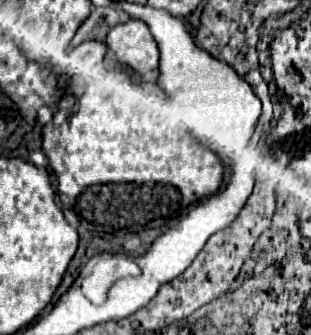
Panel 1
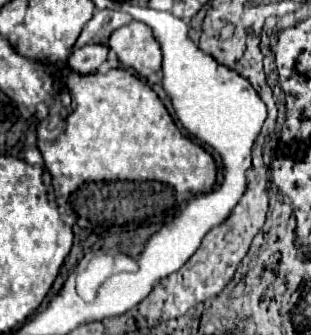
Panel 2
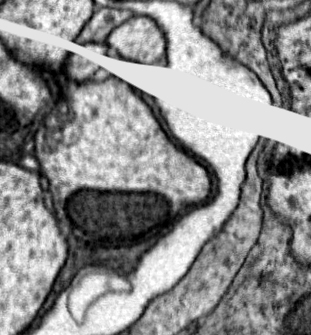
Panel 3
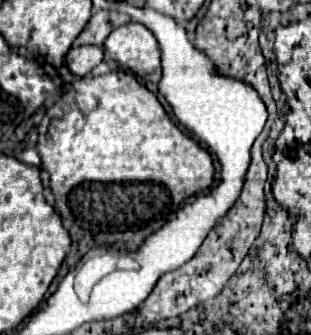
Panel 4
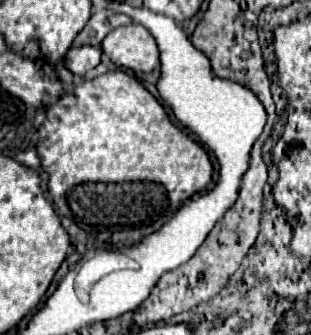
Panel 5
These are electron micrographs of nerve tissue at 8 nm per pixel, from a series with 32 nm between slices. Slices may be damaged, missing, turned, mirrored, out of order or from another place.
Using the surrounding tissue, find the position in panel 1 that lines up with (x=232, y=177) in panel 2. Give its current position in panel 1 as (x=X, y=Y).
(x=237, y=179)

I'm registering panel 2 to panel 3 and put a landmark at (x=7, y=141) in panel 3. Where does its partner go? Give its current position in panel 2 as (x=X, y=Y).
(x=10, y=133)

